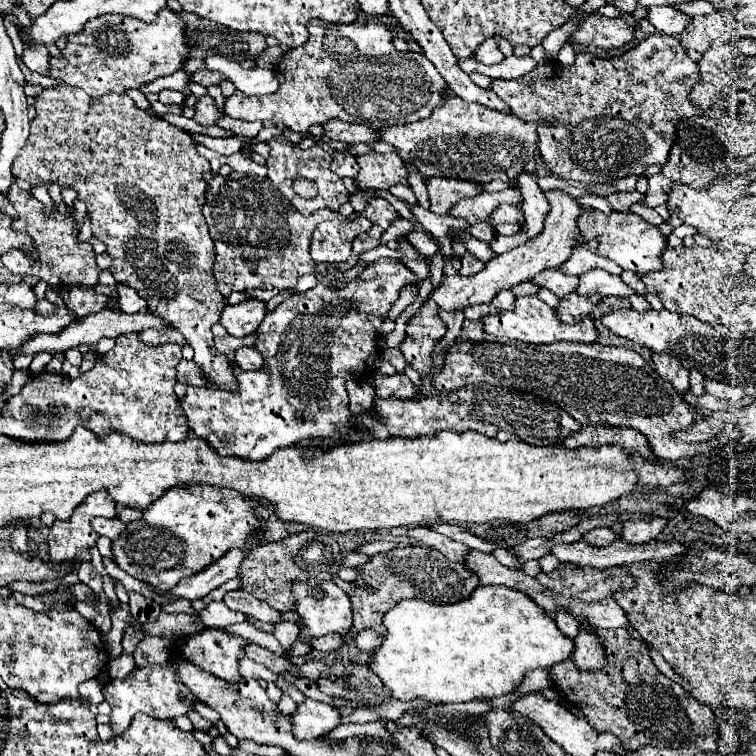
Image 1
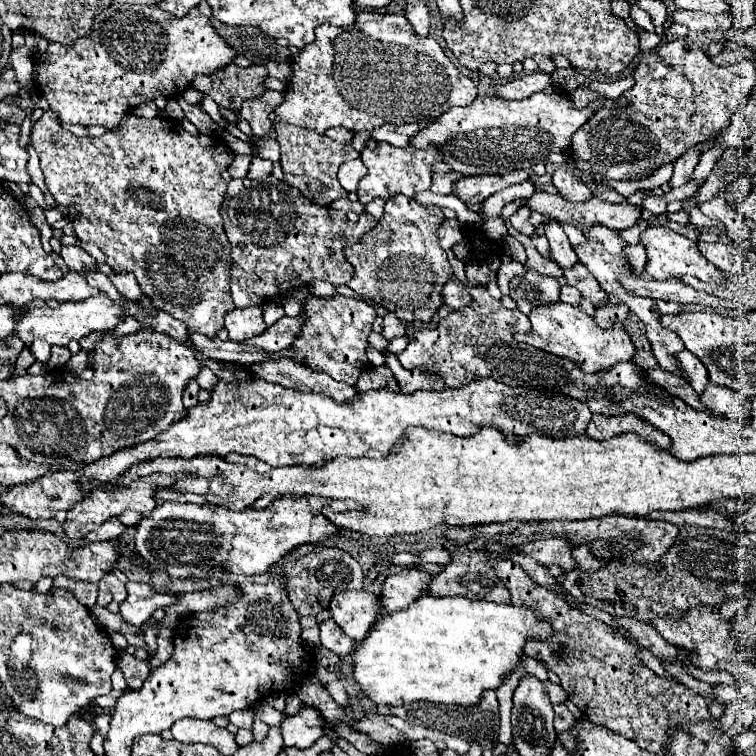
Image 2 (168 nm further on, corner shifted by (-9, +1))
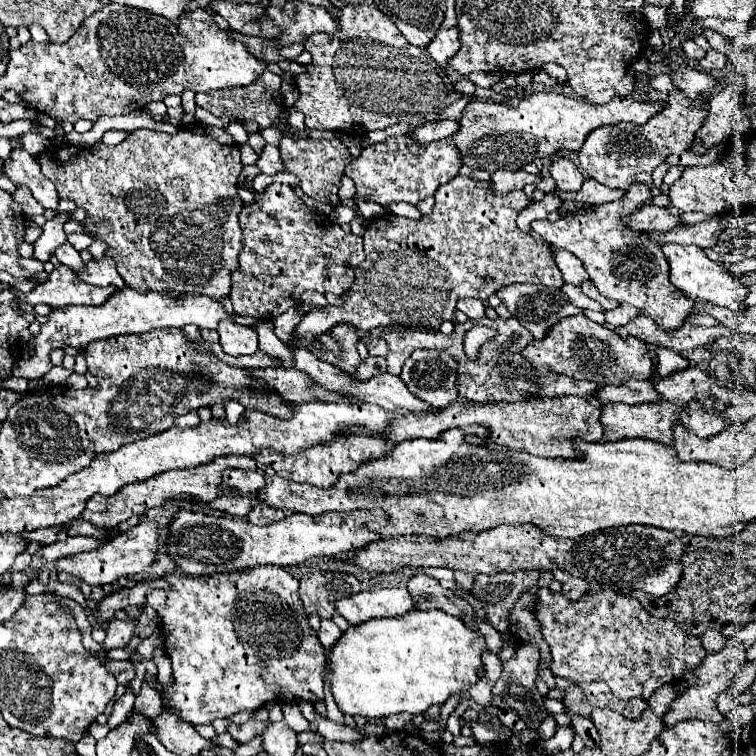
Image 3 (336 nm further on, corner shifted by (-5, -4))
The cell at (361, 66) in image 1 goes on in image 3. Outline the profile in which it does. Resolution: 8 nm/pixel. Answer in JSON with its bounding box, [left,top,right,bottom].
[294,6,462,134]

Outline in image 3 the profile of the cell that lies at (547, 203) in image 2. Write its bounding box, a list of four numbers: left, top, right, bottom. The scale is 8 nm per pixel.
[622,206,680,232]

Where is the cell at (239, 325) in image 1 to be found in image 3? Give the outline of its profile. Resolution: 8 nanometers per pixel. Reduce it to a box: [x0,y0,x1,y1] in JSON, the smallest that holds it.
[218,318,258,356]

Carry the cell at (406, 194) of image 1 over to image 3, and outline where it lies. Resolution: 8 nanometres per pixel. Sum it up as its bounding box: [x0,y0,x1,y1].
[290,176,564,348]

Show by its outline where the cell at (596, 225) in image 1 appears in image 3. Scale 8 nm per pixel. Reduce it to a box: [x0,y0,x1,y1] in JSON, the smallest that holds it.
[662,244,748,312]

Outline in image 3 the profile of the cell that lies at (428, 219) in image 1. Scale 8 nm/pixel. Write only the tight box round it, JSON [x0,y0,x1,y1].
[458,298,484,320]

